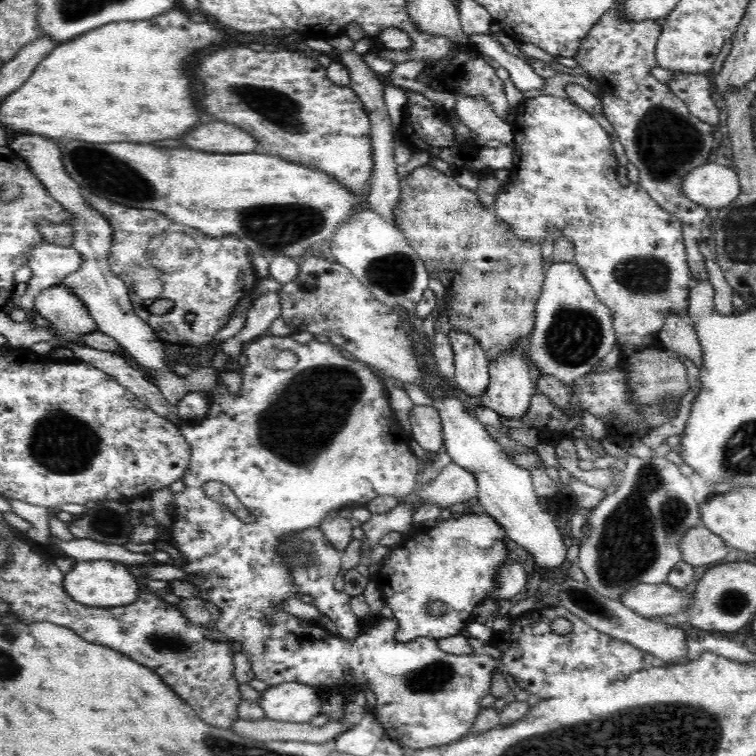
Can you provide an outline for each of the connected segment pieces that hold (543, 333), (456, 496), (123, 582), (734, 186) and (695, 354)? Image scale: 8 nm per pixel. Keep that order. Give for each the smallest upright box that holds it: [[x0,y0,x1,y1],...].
[[527,261,617,391],[417,463,477,513],[63,560,140,607],[681,161,741,212],[657,312,703,368]]

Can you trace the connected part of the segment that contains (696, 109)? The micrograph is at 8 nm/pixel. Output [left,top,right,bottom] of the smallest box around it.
[668,71,720,125]

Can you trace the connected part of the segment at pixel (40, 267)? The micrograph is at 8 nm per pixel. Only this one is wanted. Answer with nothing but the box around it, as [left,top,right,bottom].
[14,240,81,325]

